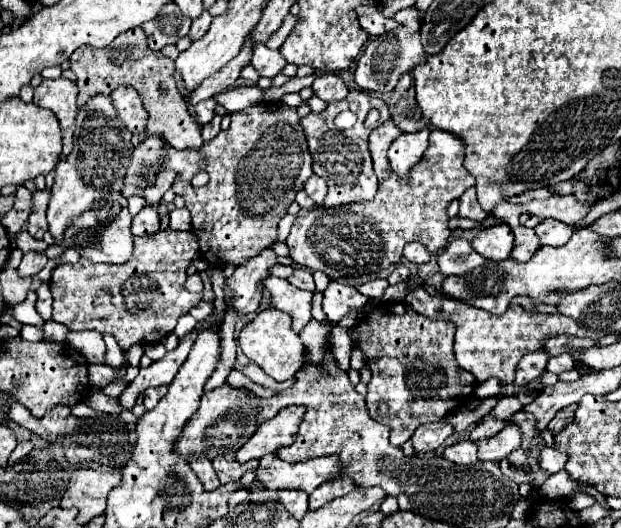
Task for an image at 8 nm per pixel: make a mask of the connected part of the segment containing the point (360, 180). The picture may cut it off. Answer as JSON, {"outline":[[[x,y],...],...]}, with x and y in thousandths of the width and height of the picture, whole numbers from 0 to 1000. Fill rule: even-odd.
{"outline":[[[580,169],[560,172],[560,180],[551,191],[528,195],[528,203],[519,214],[496,214],[493,222],[483,225],[496,278],[499,278],[506,328],[515,331],[528,347],[528,366],[522,377],[525,396],[548,392],[554,384],[580,384],[580,377],[599,377],[599,369],[605,369],[605,362],[609,362],[609,339],[599,320],[599,297],[593,294],[593,256],[599,244],[589,244],[583,237],[589,225],[589,214],[596,206],[612,210],[612,233],[628,225],[628,210],[625,210],[622,191],[615,191],[612,184],[596,180],[589,172],[580,172]],[[554,206],[570,210],[576,218],[576,229],[567,244],[548,248],[538,237],[538,222]]]}

